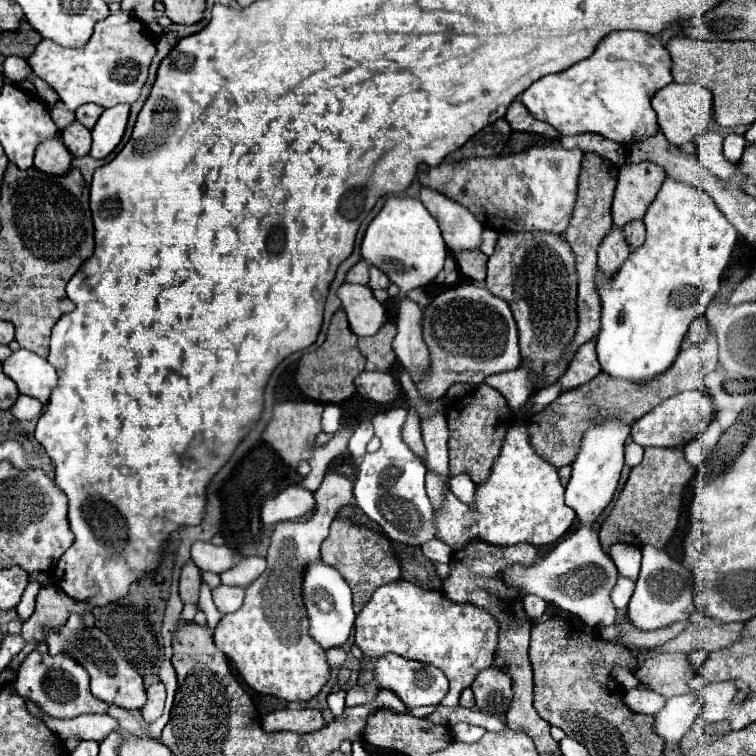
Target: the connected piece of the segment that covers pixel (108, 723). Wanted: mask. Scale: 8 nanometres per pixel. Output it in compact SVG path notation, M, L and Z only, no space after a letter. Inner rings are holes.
M29 701L29 711L37 717L43 717L47 727L57 733L63 741L65 739L91 739L91 741L103 741L111 731L117 731L119 723L109 717L107 713L105 715L99 715L99 717L93 717L93 715L81 715L81 717L75 717L75 719L51 719L47 717L35 703Z

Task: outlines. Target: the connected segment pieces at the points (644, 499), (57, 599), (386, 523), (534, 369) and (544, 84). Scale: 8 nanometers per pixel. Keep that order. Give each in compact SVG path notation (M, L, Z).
M649 447L645 449L643 463L631 469L631 475L611 509L611 515L603 521L599 529L601 547L609 553L611 545L615 543L629 543L635 547L653 545L657 549L665 549L667 541L671 539L677 521L679 521L679 509L683 499L683 489L693 479L695 469L685 461L683 449L657 449Z
M57 585L41 587L41 591L37 595L35 613L31 615L31 619L27 623L23 623L23 631L21 633L25 635L25 647L21 649L21 655L17 655L17 659L13 659L13 663L9 663L9 667L17 673L19 665L23 663L23 659L37 647L39 641L45 639L43 627L61 629L61 625L67 621L67 617L71 613L79 613L83 617L85 627L93 627L95 625L95 617L93 617L93 613L91 613L87 603L73 601Z
M403 407L387 409L373 417L373 427L381 440L381 449L365 455L355 479L355 501L357 507L361 507L363 513L371 517L391 541L421 547L435 539L437 529L433 527L433 507L425 493L425 465L401 437L405 419L407 411Z
M519 231L501 233L495 253L487 263L485 287L493 295L509 301L513 317L519 327L519 343L527 363L521 369L491 375L487 385L497 389L509 403L511 411L519 411L529 395L533 395L533 377L541 375L545 363L557 363L565 355L577 331L577 273L575 255L561 235Z
M613 31L597 45L595 53L589 59L583 59L561 73L541 77L521 95L521 101L535 119L549 123L561 135L597 133L609 141L629 145L631 141L647 139L647 125L657 125L657 115L651 107L651 97L669 83L673 83L671 57L657 37L643 31Z

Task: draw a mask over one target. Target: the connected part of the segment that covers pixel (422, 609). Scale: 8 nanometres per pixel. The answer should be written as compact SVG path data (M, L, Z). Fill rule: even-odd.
M403 579L379 587L355 619L355 645L363 655L379 659L379 655L397 653L439 667L451 683L449 695L441 701L445 707L457 707L461 691L471 687L475 677L493 663L497 633L499 625L485 609L451 603L443 593L423 591Z

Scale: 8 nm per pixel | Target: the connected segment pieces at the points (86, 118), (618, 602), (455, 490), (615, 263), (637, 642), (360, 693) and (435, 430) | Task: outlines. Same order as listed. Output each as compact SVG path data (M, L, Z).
M93 103L83 105L83 107L79 107L79 109L75 111L77 121L79 121L79 123L83 123L87 129L93 129L93 125L97 123L97 119L99 119L99 115L101 115L101 113L103 113L103 109L101 109L99 105L93 105Z
M619 577L617 579L617 585L611 591L611 601L613 601L617 611L625 611L627 609L627 603L629 603L629 599L633 595L633 589L635 589L635 583L631 579L627 579L627 577Z
M457 475L453 479L449 479L449 487L451 487L451 493L457 495L463 503L469 503L473 501L473 493L475 493L475 483L465 477L465 475Z
M613 227L599 247L599 269L609 279L609 275L615 275L621 269L621 263L627 259L627 255L629 245L623 237L623 229Z
M623 619L621 621L621 639L619 643L623 643L627 649L633 649L633 647L657 647L657 645L663 645L667 641L671 641L673 637L677 637L683 629L687 627L687 621L681 621L681 623L675 623L671 627L665 627L665 629L657 629L657 631L641 631L637 627L633 627L629 623L629 619Z
M355 685L353 689L347 691L347 707L371 703L371 699L377 697L377 691L379 691L379 687L363 687L363 685Z
M433 415L431 419L421 423L423 431L423 441L427 447L427 459L425 465L427 469L449 477L449 467L447 467L447 419L445 415Z

